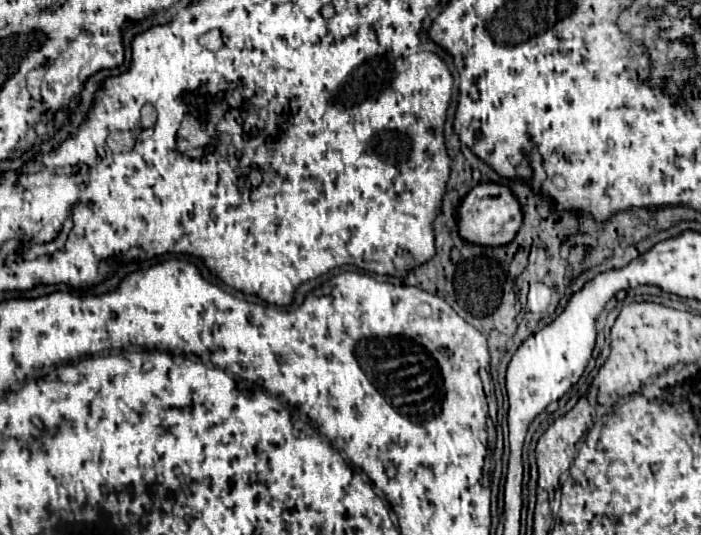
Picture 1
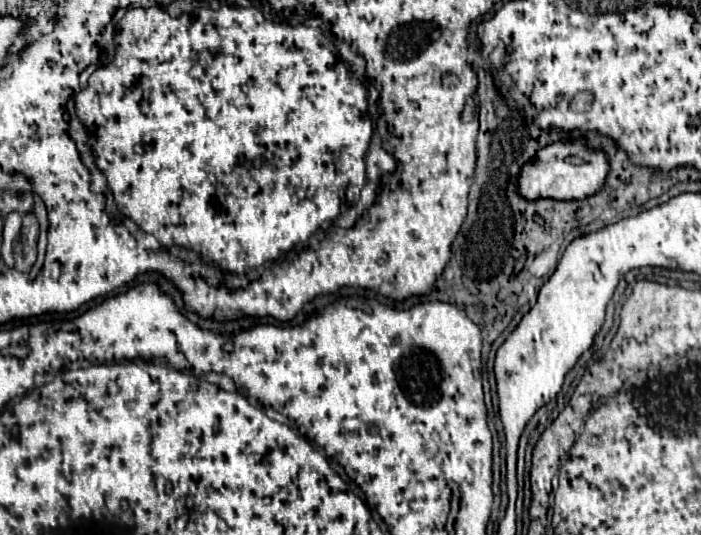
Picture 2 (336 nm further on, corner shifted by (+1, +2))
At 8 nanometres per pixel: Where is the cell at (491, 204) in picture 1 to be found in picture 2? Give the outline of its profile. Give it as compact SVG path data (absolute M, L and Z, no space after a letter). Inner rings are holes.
M584 138L578 140L558 140L542 148L532 162L522 168L518 188L528 200L554 198L554 200L582 200L598 190L602 190L606 176L610 172L608 158L602 150L592 150L586 146Z

